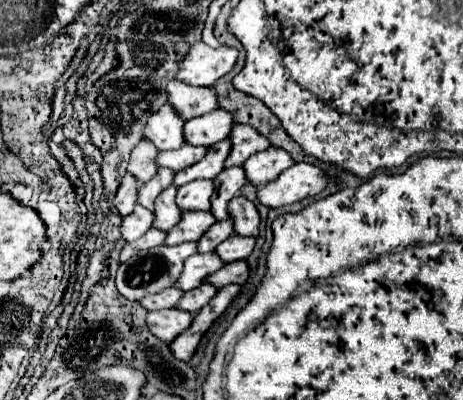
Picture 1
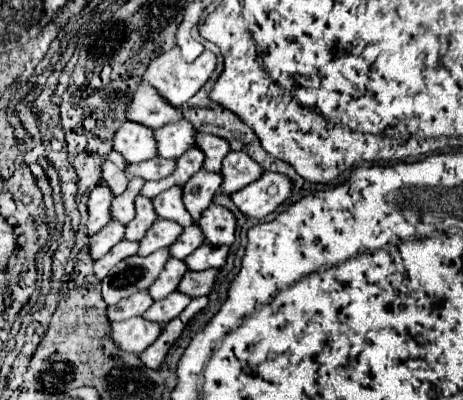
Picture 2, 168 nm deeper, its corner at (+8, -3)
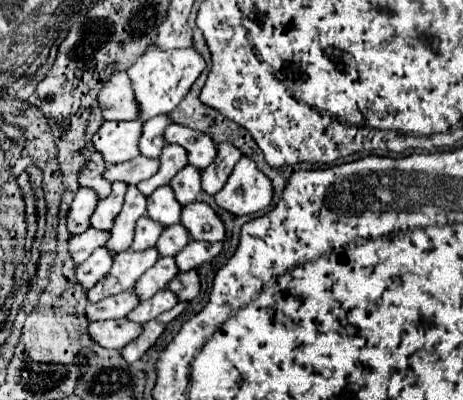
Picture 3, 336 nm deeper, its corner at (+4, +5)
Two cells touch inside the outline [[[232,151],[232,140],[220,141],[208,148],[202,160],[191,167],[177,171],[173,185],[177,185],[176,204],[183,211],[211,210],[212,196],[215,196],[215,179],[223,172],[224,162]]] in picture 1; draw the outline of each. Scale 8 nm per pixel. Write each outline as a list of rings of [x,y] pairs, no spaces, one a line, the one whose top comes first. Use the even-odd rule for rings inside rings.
[[[232,140],[220,141],[219,144],[208,148],[208,153],[202,160],[191,167],[177,171],[173,185],[181,187],[191,181],[196,180],[215,180],[223,172],[224,162],[228,160],[228,154],[232,151]]]
[[[215,180],[191,181],[178,188],[176,204],[183,211],[208,211],[215,192]]]

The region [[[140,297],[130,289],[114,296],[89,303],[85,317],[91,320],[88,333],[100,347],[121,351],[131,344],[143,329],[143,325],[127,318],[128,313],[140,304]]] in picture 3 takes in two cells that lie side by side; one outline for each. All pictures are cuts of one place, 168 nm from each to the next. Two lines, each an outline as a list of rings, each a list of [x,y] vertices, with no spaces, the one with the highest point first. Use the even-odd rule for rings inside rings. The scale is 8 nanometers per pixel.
[[[130,289],[125,292],[120,292],[114,296],[108,296],[102,300],[89,303],[86,306],[85,317],[91,321],[108,320],[108,319],[123,319],[140,304],[140,297],[137,297],[136,292]]]
[[[124,317],[91,321],[88,333],[100,347],[121,351],[125,345],[131,344],[143,329],[143,325]]]

